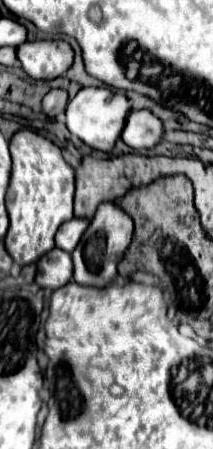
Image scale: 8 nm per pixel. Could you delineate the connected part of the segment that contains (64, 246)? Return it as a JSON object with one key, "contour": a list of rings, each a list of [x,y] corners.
{"contour":[[[70,219],[70,221],[66,221],[60,229],[58,229],[58,233],[56,233],[56,247],[60,247],[62,251],[68,251],[68,253],[72,253],[74,251],[74,247],[78,245],[78,241],[80,241],[80,237],[84,235],[84,231],[88,229],[88,219]]]}

